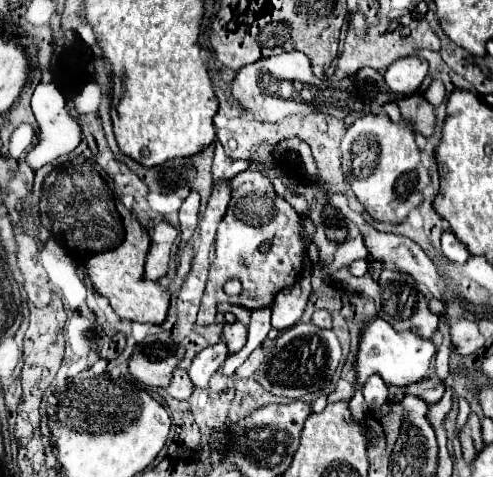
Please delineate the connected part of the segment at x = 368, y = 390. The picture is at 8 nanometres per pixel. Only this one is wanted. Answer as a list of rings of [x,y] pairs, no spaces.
[[[373,375],[365,381],[363,397],[365,397],[369,409],[379,409],[381,405],[387,403],[387,385],[381,383],[381,379],[377,379],[377,375]]]

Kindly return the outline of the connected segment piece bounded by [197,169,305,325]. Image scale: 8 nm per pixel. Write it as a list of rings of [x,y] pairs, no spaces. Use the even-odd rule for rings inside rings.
[[[243,171],[229,181],[231,201],[225,213],[225,219],[219,223],[217,239],[215,239],[215,263],[209,269],[207,287],[201,299],[197,325],[215,323],[215,305],[217,303],[233,303],[245,307],[249,311],[259,307],[269,307],[275,295],[291,287],[301,275],[301,259],[305,253],[303,241],[299,239],[299,215],[297,211],[283,199],[279,199],[273,191],[269,177],[259,171]],[[263,241],[273,241],[273,249],[269,253],[261,253],[259,245]],[[247,261],[247,267],[243,265]],[[229,279],[239,279],[243,289],[239,295],[223,293],[223,283]]]

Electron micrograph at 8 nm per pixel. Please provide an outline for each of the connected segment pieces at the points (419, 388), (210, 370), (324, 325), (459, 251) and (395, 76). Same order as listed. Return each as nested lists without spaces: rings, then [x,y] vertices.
[[[423,379],[419,383],[413,383],[413,385],[407,385],[405,387],[405,395],[415,395],[415,397],[421,397],[423,401],[427,403],[437,403],[441,397],[443,397],[443,383],[437,381],[437,379]]]
[[[223,343],[209,345],[199,355],[195,355],[193,363],[191,363],[189,371],[187,371],[193,385],[195,387],[205,387],[209,383],[211,375],[223,365],[225,359],[227,359],[227,347]]]
[[[325,309],[315,311],[311,323],[317,325],[317,327],[321,327],[321,329],[331,329],[331,315],[329,315],[329,311],[325,311]]]
[[[445,231],[443,237],[441,237],[441,247],[443,247],[443,255],[449,259],[449,261],[455,261],[455,263],[465,263],[469,259],[469,251],[465,249],[465,245],[455,239],[455,235],[451,231]]]
[[[403,57],[397,59],[385,73],[385,81],[391,93],[399,97],[413,95],[427,75],[427,61],[419,57]]]

